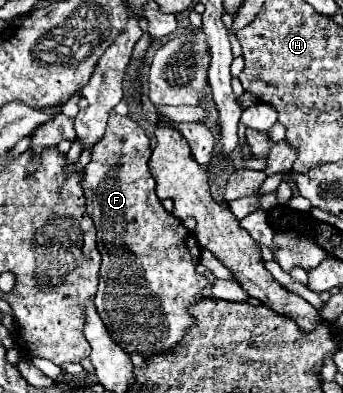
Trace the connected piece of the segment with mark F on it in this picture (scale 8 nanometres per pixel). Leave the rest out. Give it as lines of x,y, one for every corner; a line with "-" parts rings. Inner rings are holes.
111,111
105,139
91,149
91,161
85,165
81,179
81,187
87,199
87,215
95,223
97,243
103,255
95,307
113,341
121,345
123,351
135,351
145,359
149,355
157,355
157,351
167,351
167,347
175,347
181,341
185,327
193,323
193,317
187,313
187,309
189,305
197,303
197,299
201,299
201,291
207,285
207,279
195,273
201,249
197,247
191,231
185,229
179,219
167,213
157,199
155,179
149,175
149,159
151,147
145,131
129,117
121,117

